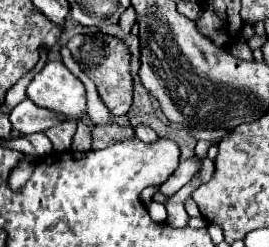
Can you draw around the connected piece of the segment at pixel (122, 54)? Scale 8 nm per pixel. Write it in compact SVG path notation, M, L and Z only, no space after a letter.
M78 35L74 36L68 43L69 48L74 59L79 62L81 69L87 73L87 77L97 85L97 93L101 97L101 101L109 107L109 111L113 115L125 115L133 103L133 77L131 77L131 53L129 47L113 35L107 35L107 45L95 39L95 53L91 49L85 49L82 43L78 43Z

